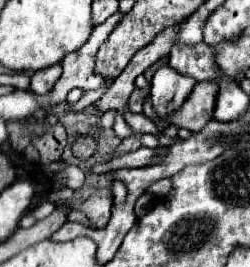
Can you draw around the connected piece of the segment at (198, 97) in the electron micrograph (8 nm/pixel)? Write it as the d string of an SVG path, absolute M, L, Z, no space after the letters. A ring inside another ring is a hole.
M197 82L195 90L191 90L191 98L171 116L169 124L187 130L201 130L211 118L217 100L217 84L213 82Z

